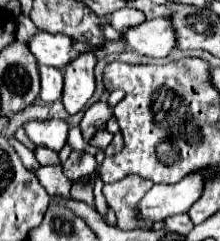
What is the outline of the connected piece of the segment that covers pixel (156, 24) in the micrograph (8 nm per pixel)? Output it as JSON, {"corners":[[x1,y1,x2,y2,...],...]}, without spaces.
{"corners":[[153,19,125,29,121,43,129,51,145,57,165,57,175,47,175,33,167,19]]}

